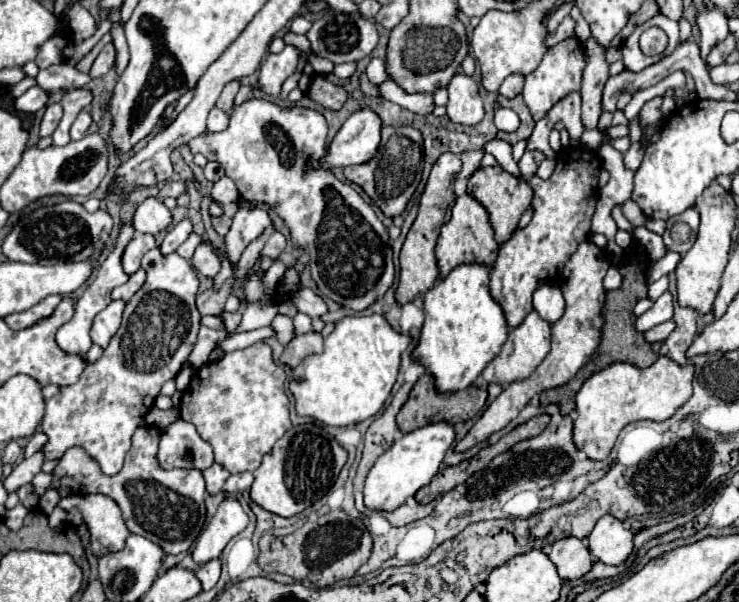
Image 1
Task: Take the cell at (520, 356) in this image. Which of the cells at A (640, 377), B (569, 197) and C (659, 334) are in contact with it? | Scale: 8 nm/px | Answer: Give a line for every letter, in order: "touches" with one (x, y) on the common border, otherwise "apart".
A: apart
B: touches (522, 321)
C: apart

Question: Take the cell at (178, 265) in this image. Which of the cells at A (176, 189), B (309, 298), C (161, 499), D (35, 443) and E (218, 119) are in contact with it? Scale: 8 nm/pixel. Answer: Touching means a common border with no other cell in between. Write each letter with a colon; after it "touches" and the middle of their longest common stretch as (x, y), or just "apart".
A: apart
B: apart
C: touches (95, 460)
D: touches (47, 438)
E: apart

